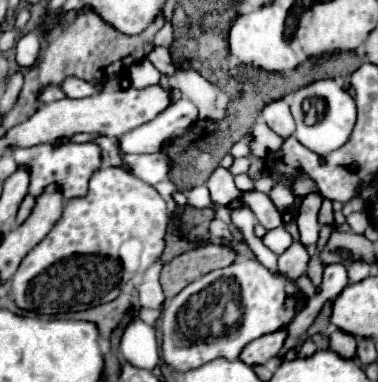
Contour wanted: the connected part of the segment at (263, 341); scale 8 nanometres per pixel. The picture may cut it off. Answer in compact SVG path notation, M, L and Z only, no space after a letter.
M277 330L273 334L265 334L253 342L249 342L243 352L241 352L241 360L249 366L255 366L255 364L265 364L269 360L273 360L281 348L283 348L283 342L287 338L287 330Z

